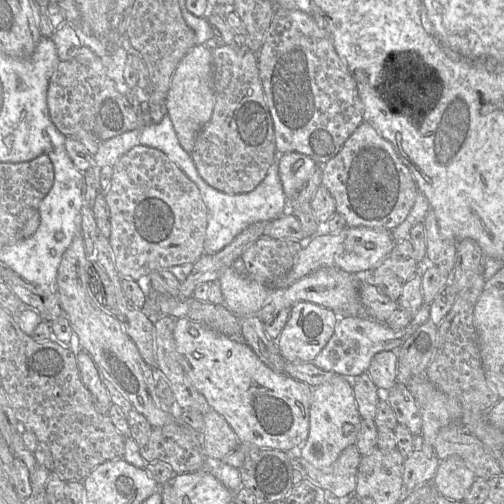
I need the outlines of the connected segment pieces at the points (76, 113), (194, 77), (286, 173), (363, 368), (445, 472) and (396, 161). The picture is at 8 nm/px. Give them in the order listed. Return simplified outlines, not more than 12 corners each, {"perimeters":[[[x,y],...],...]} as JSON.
{"perimeters":[[[84,46],[49,81],[51,121],[105,141],[152,123]],[[194,46],[167,93],[181,147],[191,154],[215,104],[211,49]],[[299,152],[280,156],[279,177],[288,201],[318,166]],[[423,303],[393,330],[367,315],[340,315],[311,363],[355,378],[375,354],[398,351],[429,319]],[[461,458],[439,462],[440,495],[463,501],[476,475]],[[365,120],[322,166],[347,226],[392,230],[419,192]]]}

